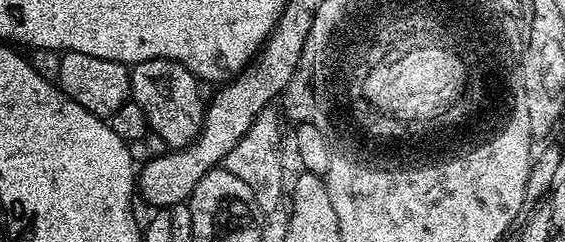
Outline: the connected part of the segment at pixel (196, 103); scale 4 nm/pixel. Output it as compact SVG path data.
M171 59L140 61L130 67L130 99L144 109L146 126L167 142L170 149L187 147L202 131L204 95L200 80L184 65Z

